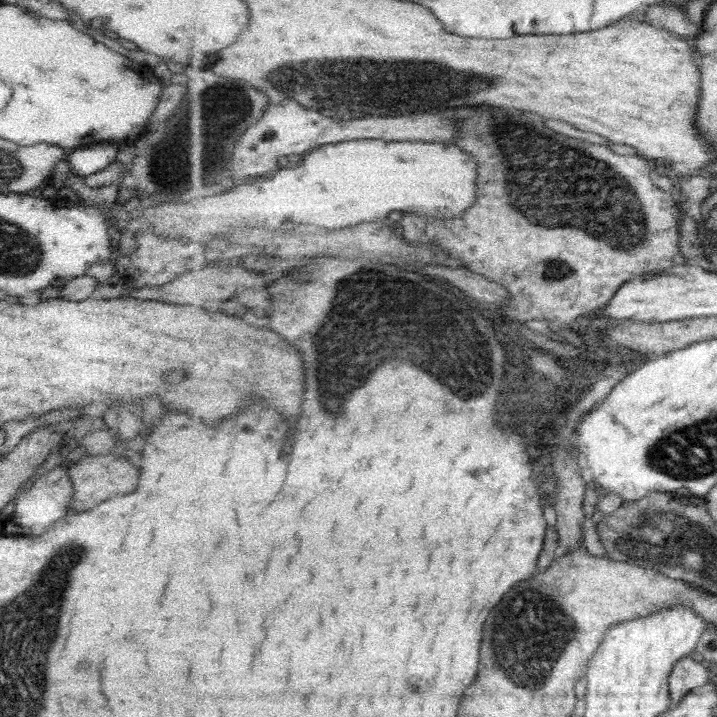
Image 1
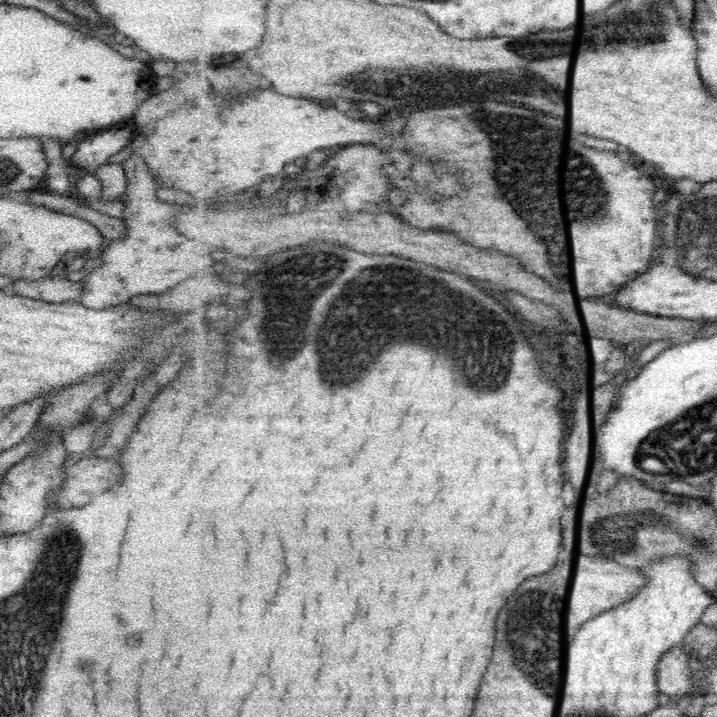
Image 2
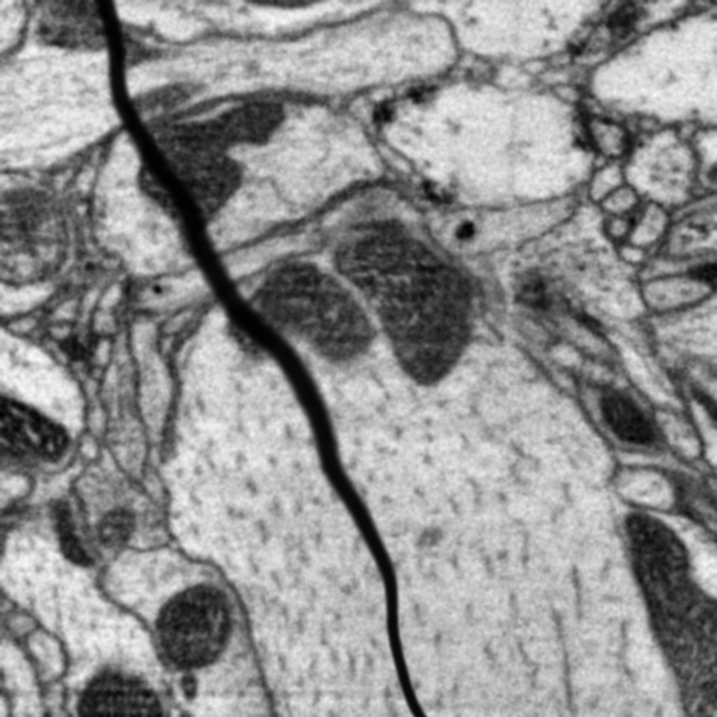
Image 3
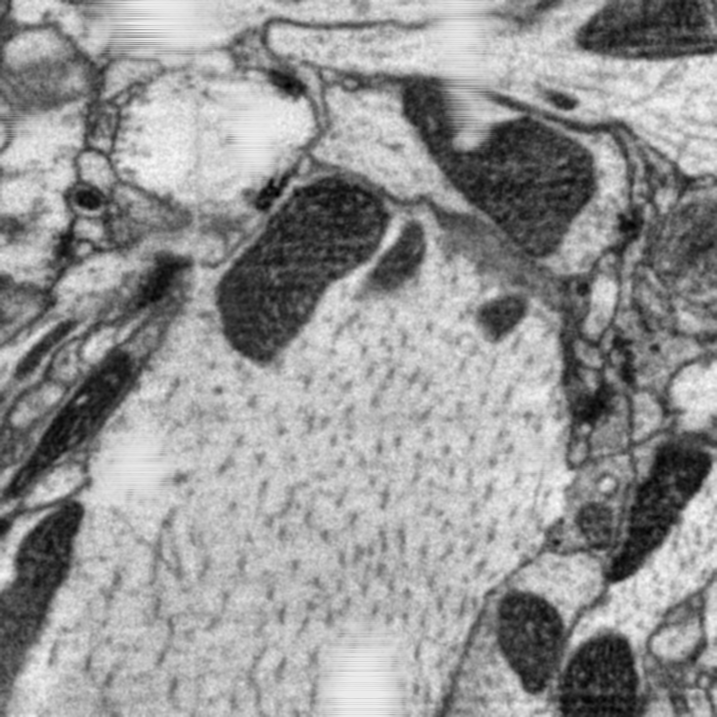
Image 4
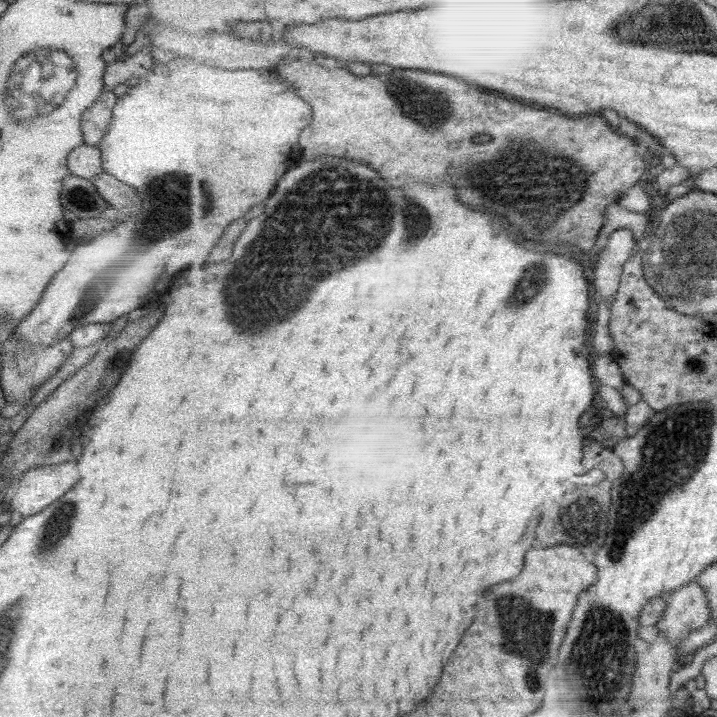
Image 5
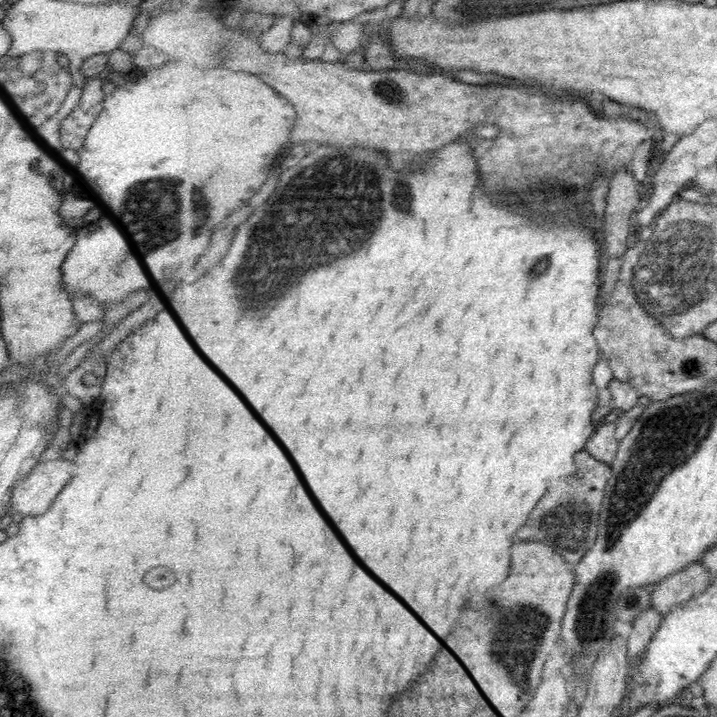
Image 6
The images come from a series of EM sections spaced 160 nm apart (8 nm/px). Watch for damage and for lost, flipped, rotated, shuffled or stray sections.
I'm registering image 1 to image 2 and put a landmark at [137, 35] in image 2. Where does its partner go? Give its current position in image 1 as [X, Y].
[132, 35]

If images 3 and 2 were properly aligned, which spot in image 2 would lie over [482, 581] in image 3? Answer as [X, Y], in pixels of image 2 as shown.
[226, 575]

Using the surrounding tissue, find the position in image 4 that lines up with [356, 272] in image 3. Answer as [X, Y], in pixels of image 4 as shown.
[340, 263]

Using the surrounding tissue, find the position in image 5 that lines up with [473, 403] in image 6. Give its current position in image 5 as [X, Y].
[480, 397]

